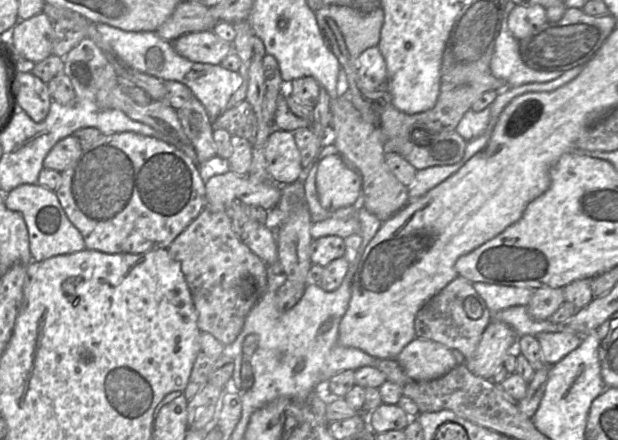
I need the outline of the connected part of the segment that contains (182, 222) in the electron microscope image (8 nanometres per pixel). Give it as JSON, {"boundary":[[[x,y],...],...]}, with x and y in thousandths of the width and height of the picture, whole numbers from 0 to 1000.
{"boundary":[[[196,300],[167,307],[146,330],[133,330],[129,357],[99,391],[99,414],[89,434],[110,498],[129,525],[138,550],[138,566],[167,575],[235,575],[254,566],[269,566],[280,545],[322,489],[333,468],[332,414],[311,364],[282,330],[249,311],[217,300]]]}

